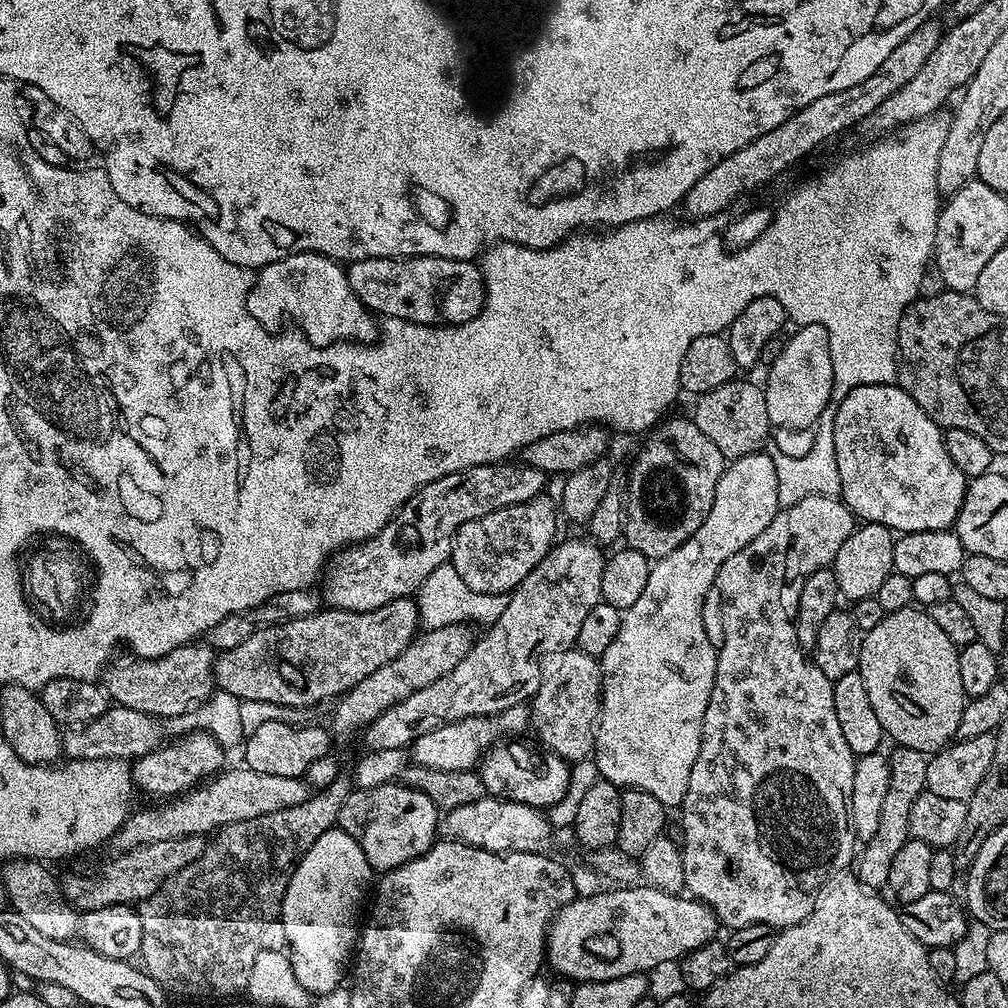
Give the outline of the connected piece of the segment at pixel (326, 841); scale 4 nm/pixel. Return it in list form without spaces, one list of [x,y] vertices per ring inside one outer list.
[[[339,826],[326,830],[326,834],[306,850],[292,871],[279,918],[279,923],[284,924],[284,936],[288,939],[286,951],[298,982],[305,986],[345,983],[346,969],[358,943],[358,925],[362,920],[360,907],[373,884],[374,870],[370,862],[366,862],[362,846]]]

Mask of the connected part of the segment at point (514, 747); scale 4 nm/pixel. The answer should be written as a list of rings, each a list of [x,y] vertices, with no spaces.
[[[493,744],[478,765],[478,773],[485,784],[487,795],[525,803],[533,810],[540,810],[558,803],[567,794],[568,783],[572,780],[572,772],[568,769],[571,768],[569,761],[550,751],[535,752],[524,744],[503,744]]]

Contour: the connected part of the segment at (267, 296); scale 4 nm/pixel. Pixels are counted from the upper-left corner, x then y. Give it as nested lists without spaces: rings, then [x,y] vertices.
[[[295,252],[265,264],[255,273],[252,288],[248,291],[248,309],[258,323],[269,330],[281,327],[284,316],[293,320],[295,327],[304,333],[312,344],[326,346],[341,342],[355,342],[357,344],[371,344],[378,336],[378,320],[368,307],[350,290],[347,271],[337,261],[317,252]]]

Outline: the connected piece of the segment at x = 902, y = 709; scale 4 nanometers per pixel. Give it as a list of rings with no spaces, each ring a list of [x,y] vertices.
[[[911,607],[900,608],[897,612],[889,611],[882,622],[874,626],[874,630],[863,633],[858,671],[865,683],[870,705],[881,723],[883,735],[888,740],[892,739],[893,745],[901,748],[935,754],[957,739],[956,731],[962,722],[966,697],[958,671],[960,648],[948,637],[947,630],[932,614],[919,607]]]

